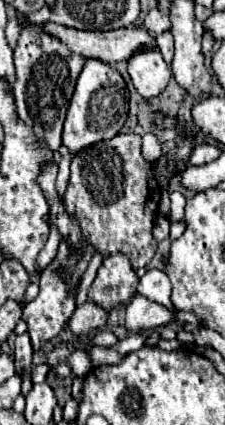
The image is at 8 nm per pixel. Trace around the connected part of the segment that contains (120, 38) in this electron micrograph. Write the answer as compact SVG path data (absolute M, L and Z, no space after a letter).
M56 23L44 25L50 35L62 39L74 53L82 57L94 57L106 63L128 61L134 53L156 49L156 39L140 27L124 27L114 31L74 31Z

